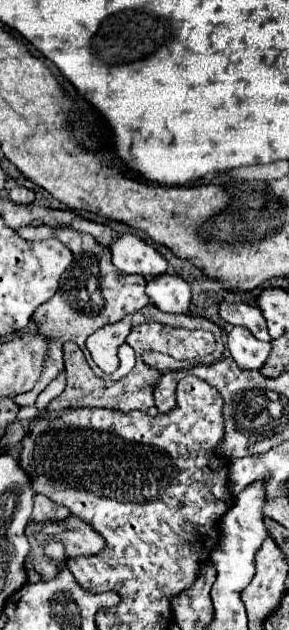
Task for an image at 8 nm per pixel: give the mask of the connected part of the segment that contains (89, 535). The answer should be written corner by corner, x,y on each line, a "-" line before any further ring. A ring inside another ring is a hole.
61,522
61,526
57,526
55,532
51,532
51,536
55,540
65,542
69,558
91,556
101,552
105,546
105,540
89,524
83,524
81,528
67,528
67,522

